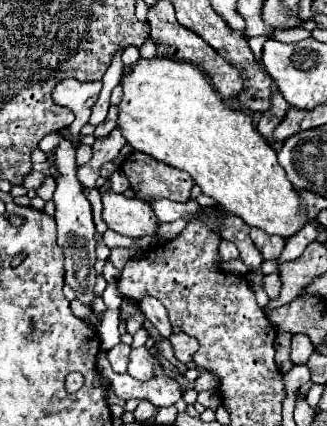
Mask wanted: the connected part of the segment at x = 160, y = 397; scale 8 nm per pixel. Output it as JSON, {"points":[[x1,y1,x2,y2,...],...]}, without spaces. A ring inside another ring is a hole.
{"points":[[103,351,97,355,97,367,109,379,111,389,117,393,117,397,121,397,123,401,147,399,157,407,171,407,181,399,181,389,177,381,171,381,165,375,159,361,155,365,155,377,151,381,121,381,121,375,109,367]]}

